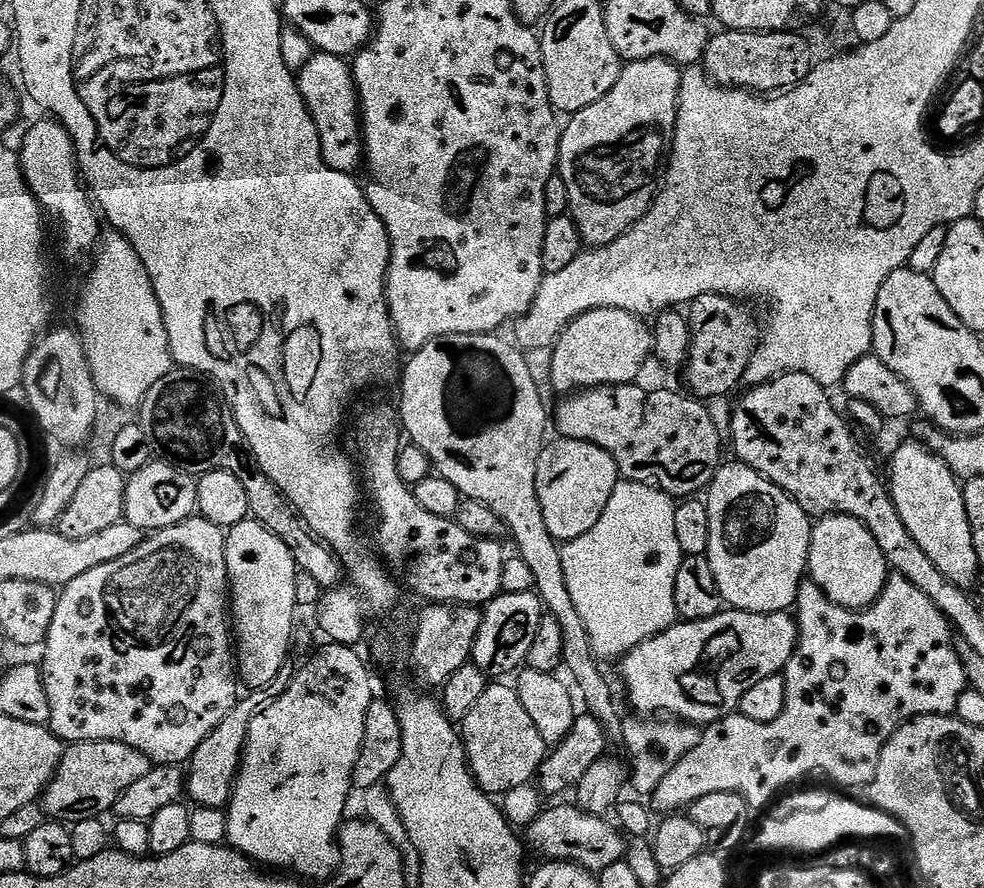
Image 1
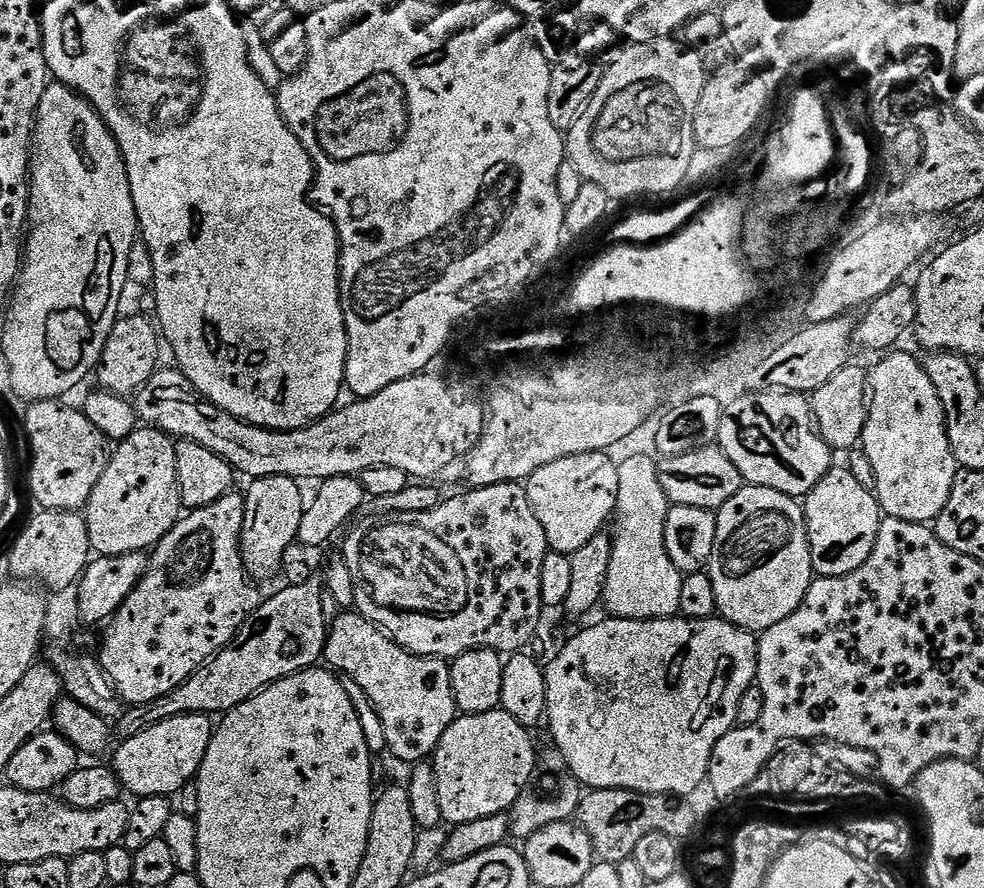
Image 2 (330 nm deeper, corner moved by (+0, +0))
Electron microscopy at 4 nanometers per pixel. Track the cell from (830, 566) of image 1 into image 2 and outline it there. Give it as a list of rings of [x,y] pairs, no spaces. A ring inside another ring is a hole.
[[[847,466],[832,467],[826,474],[826,478],[822,478],[822,482],[818,482],[818,486],[814,486],[814,490],[808,493],[802,507],[804,525],[808,527],[812,571],[817,577],[850,574],[854,570],[858,570],[858,566],[862,566],[862,562],[866,562],[866,558],[870,558],[876,545],[882,519],[880,503],[876,501],[875,491],[862,486],[862,482],[858,482],[858,478],[854,478],[854,474]]]

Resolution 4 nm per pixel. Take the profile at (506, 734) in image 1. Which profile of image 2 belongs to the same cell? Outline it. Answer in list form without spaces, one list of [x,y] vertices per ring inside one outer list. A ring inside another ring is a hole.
[[[502,710],[483,712],[482,714],[457,715],[456,720],[442,734],[430,763],[437,776],[441,818],[448,826],[478,822],[478,818],[490,818],[507,813],[515,804],[524,788],[533,783],[532,775],[536,772],[536,748],[532,745],[533,733],[523,728],[510,714]]]

